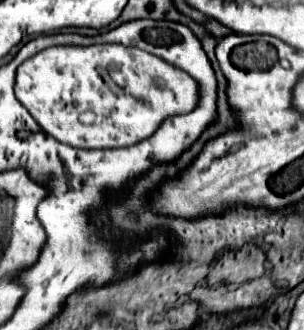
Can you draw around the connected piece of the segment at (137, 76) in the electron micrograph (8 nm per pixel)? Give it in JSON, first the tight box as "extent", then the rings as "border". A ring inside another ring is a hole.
{"extent":[16,44,200,148],"border":[[[120,44],[98,46],[52,46],[28,58],[16,72],[16,98],[28,108],[44,132],[76,148],[122,148],[132,146],[156,132],[168,116],[188,114],[200,100],[196,80],[174,64]]]}

